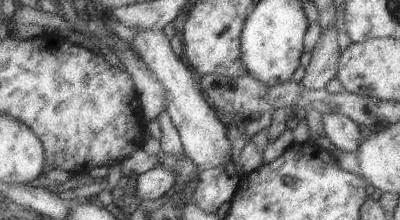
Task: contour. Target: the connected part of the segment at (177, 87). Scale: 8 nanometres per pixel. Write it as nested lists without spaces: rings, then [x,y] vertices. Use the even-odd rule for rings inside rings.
[[[135,29],[135,35],[131,39],[131,49],[141,57],[145,67],[151,71],[151,75],[163,85],[165,89],[165,103],[167,103],[167,115],[173,119],[175,129],[179,131],[185,155],[199,167],[199,171],[215,169],[233,159],[233,145],[227,139],[227,129],[221,125],[221,121],[215,117],[215,109],[209,105],[203,89],[199,89],[191,77],[191,67],[183,59],[183,55],[175,55],[171,51],[169,39],[163,35],[161,29]]]

